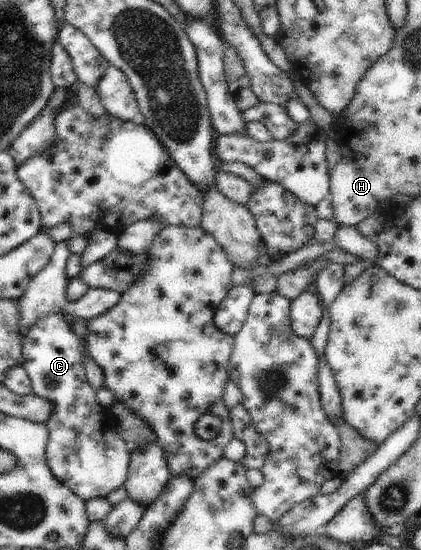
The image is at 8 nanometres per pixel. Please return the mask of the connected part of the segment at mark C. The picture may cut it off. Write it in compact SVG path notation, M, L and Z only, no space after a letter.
M51 313L36 321L23 336L22 364L32 383L33 394L47 400L52 406L51 417L46 421L48 427L48 442L46 445L46 460L50 472L59 483L65 484L83 501L102 497L124 485L127 479L131 450L129 444L111 428L111 414L99 405L96 391L86 380L83 367L83 350L85 347L76 338L70 328L70 318L61 313Z

